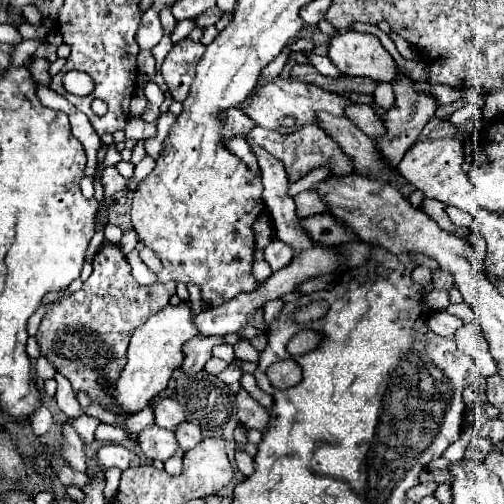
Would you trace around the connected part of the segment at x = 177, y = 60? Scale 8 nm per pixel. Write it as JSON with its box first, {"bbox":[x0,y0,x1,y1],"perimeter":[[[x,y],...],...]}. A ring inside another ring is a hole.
{"bbox":[162,41,204,101],"perimeter":[[[180,41],[162,63],[162,77],[170,87],[174,101],[184,101],[188,97],[192,79],[196,75],[196,65],[204,55],[204,45],[194,41]]]}

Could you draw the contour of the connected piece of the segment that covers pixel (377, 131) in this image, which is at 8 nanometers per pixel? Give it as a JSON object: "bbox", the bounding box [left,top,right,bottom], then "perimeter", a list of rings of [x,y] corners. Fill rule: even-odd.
{"bbox":[346,103,384,137],"perimeter":[[[352,103],[346,107],[346,117],[350,117],[368,137],[378,137],[382,135],[382,127],[384,123],[376,117],[374,109],[370,105],[360,105],[360,103]]]}

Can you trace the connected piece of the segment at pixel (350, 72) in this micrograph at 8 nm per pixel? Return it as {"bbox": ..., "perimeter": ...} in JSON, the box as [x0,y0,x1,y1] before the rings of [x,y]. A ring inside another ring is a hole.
{"bbox":[328,31,398,83],"perimeter":[[[348,31],[332,37],[328,57],[348,77],[370,77],[376,83],[394,83],[398,77],[392,55],[368,33]]]}

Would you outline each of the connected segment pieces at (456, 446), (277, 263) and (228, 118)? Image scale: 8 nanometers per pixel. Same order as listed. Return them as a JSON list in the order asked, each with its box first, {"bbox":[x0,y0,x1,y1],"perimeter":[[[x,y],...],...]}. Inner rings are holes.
[{"bbox":[444,433,468,463],"perimeter":[[[466,433],[456,441],[456,443],[452,443],[448,449],[446,449],[446,453],[444,453],[444,457],[448,459],[448,461],[452,461],[452,463],[456,463],[456,461],[460,461],[460,459],[464,459],[464,451],[466,451],[466,447],[468,447],[468,443],[466,443]]]},{"bbox":[264,237,292,271],"perimeter":[[[274,237],[268,243],[268,247],[264,249],[264,255],[266,255],[266,261],[270,263],[272,271],[278,271],[278,269],[282,269],[282,267],[286,267],[290,263],[290,259],[292,259],[292,247],[282,243],[278,237]]]},{"bbox":[218,109,256,139],"perimeter":[[[226,109],[222,111],[222,115],[218,115],[218,119],[222,121],[222,129],[220,129],[220,135],[222,139],[232,139],[232,137],[248,137],[248,133],[256,127],[256,123],[246,117],[242,111],[238,109]]]}]

